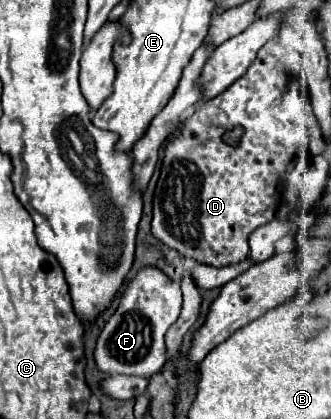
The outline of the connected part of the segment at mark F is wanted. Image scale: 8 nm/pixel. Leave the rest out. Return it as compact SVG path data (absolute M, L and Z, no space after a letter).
M142 266L138 274L124 284L116 312L102 328L94 362L100 372L128 374L128 376L152 376L166 362L164 336L168 328L178 320L182 310L180 282L170 280L158 266Z

